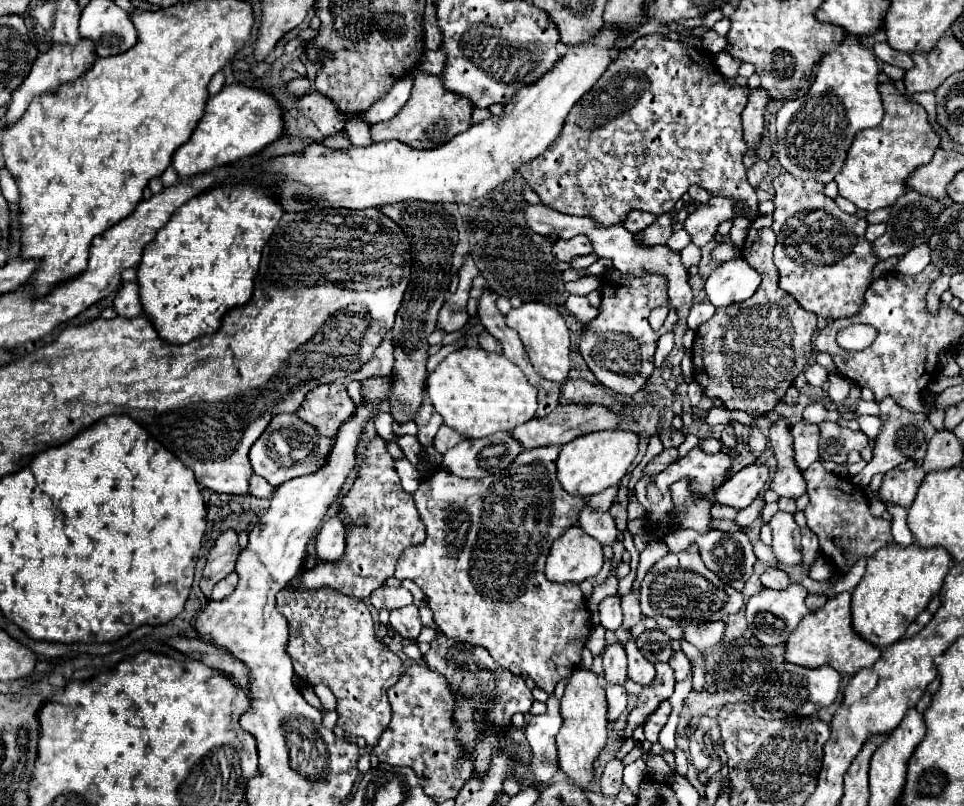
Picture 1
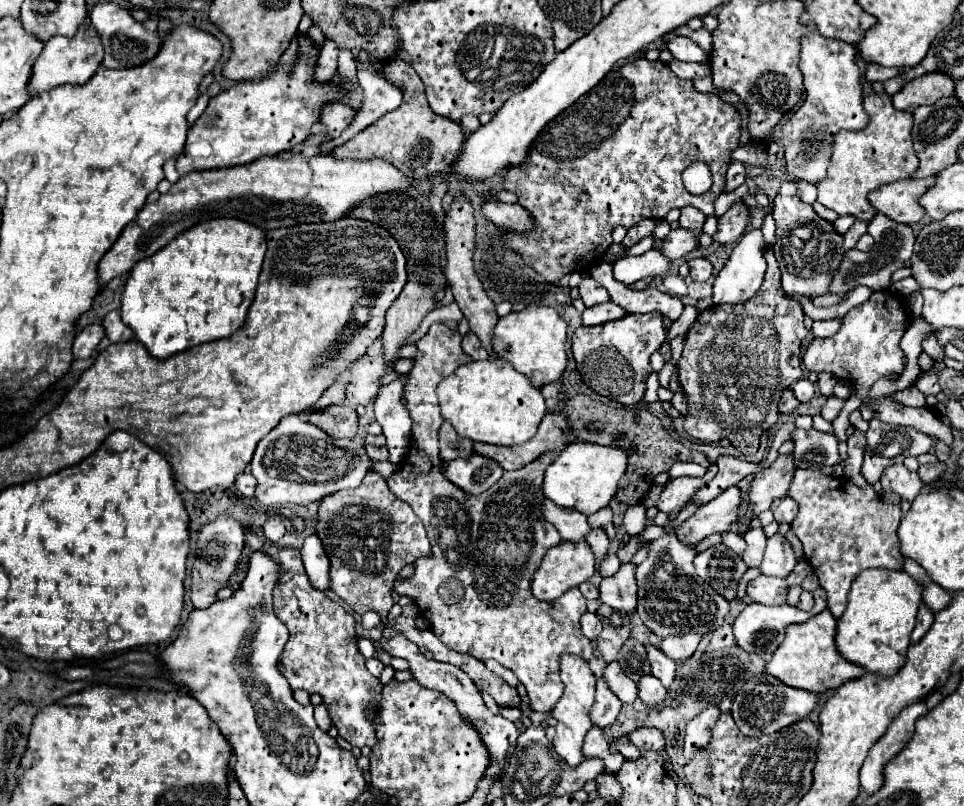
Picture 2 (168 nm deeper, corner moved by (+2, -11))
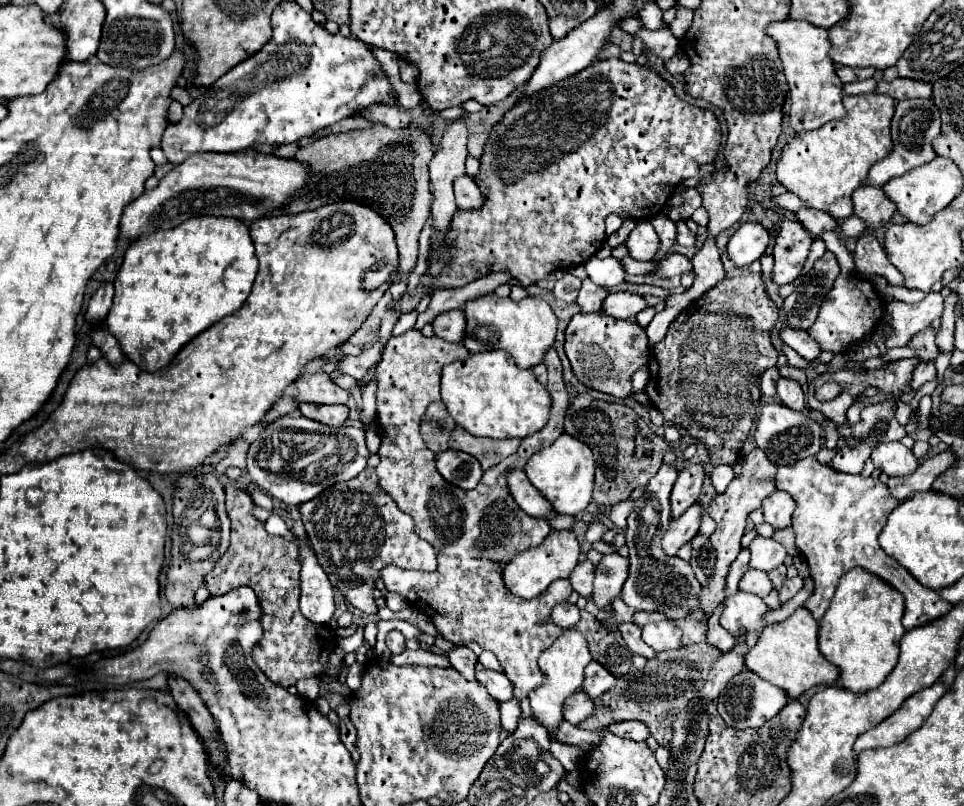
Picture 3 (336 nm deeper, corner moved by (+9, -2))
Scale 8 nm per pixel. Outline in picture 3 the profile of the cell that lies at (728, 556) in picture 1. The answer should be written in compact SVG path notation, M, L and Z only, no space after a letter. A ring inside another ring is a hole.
M698 533L692 539L692 559L690 559L690 565L692 565L692 569L696 573L696 579L700 583L706 583L710 571L714 569L714 561L716 559L714 559L714 551L710 547L708 537L704 537L704 535Z

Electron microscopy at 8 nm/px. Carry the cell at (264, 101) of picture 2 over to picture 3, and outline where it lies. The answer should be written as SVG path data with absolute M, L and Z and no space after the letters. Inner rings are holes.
M282 1L272 13L272 39L250 59L244 59L210 85L196 101L184 107L184 117L166 127L162 151L174 165L186 161L194 153L234 153L250 149L254 143L284 145L296 143L302 137L312 137L316 131L330 127L346 117L358 115L372 105L398 105L398 95L388 81L382 65L372 53L372 47L356 37L328 33L316 23L308 11L296 1Z

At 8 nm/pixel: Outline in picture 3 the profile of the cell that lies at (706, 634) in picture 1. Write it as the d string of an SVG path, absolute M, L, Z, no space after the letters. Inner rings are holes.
M672 621L646 623L642 627L642 639L654 651L668 651L668 649L678 649L680 647L682 631Z

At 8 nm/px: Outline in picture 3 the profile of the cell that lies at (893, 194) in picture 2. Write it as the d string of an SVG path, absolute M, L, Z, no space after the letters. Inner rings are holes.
M858 187L852 195L852 203L854 215L866 223L868 231L878 231L894 215L894 205L888 203L882 187Z

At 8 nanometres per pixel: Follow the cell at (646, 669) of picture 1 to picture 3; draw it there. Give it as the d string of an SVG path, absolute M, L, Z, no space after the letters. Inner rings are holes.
M592 661L584 669L584 683L580 685L580 691L584 691L590 699L598 699L604 691L616 685L616 677L608 673L600 663Z

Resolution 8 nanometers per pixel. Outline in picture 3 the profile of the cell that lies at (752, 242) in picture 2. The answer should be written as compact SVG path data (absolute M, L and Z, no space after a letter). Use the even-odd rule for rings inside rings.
M744 223L728 243L728 255L738 267L758 261L770 245L770 233L760 223Z

